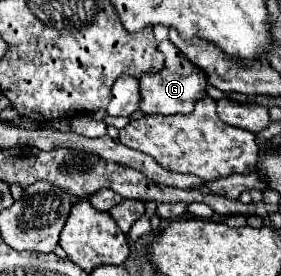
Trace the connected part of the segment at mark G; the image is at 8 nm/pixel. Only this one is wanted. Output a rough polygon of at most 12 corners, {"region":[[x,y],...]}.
{"region":[[170,40],[158,50],[166,64],[142,76],[140,110],[190,114],[206,82]]}

